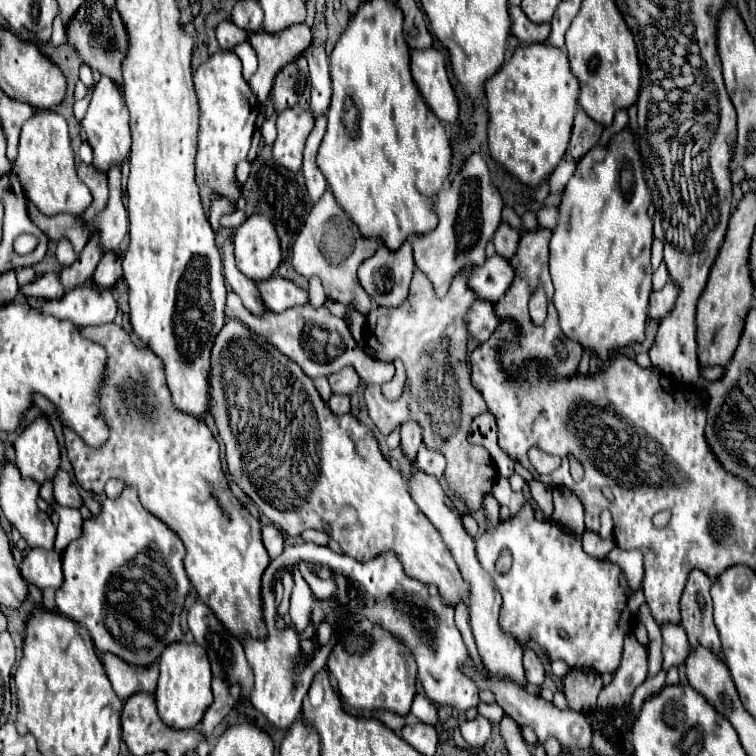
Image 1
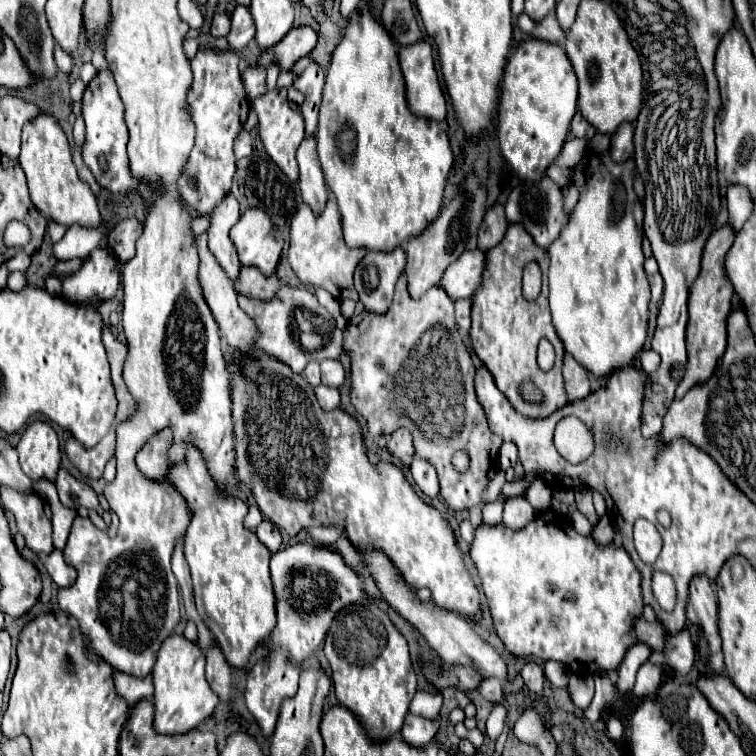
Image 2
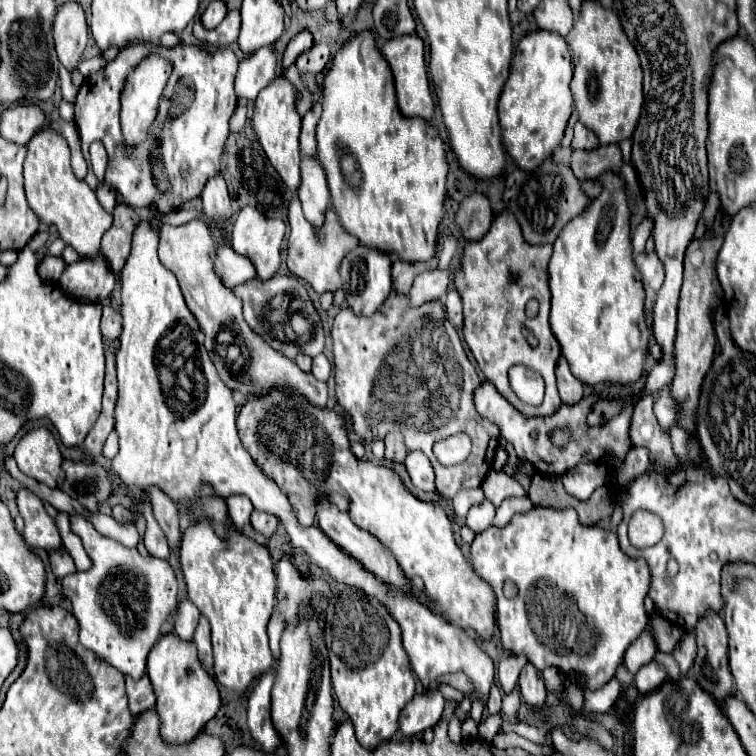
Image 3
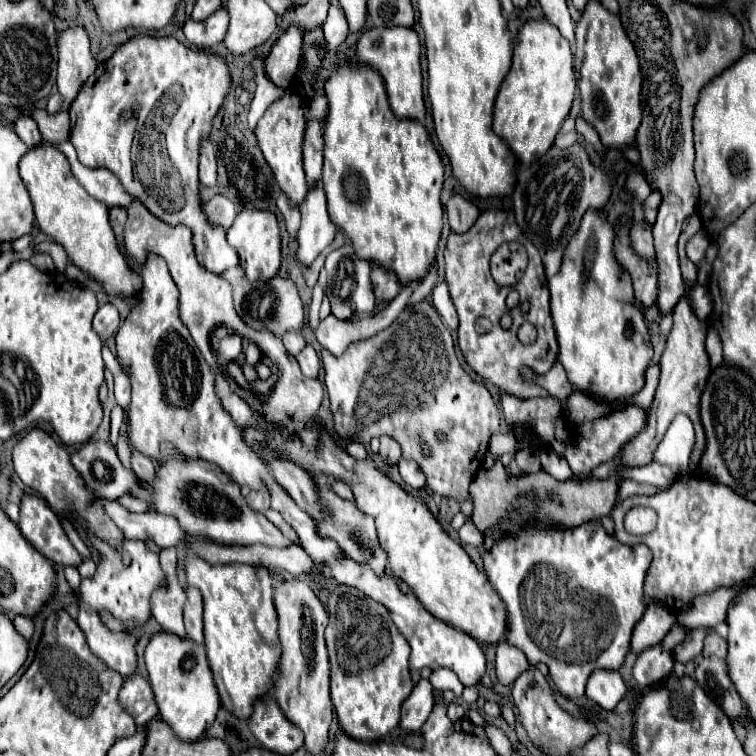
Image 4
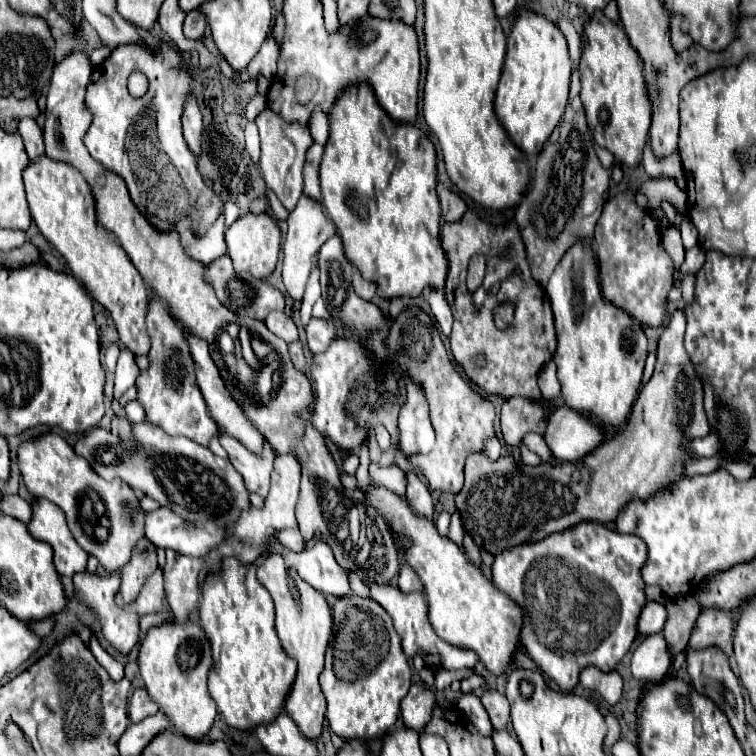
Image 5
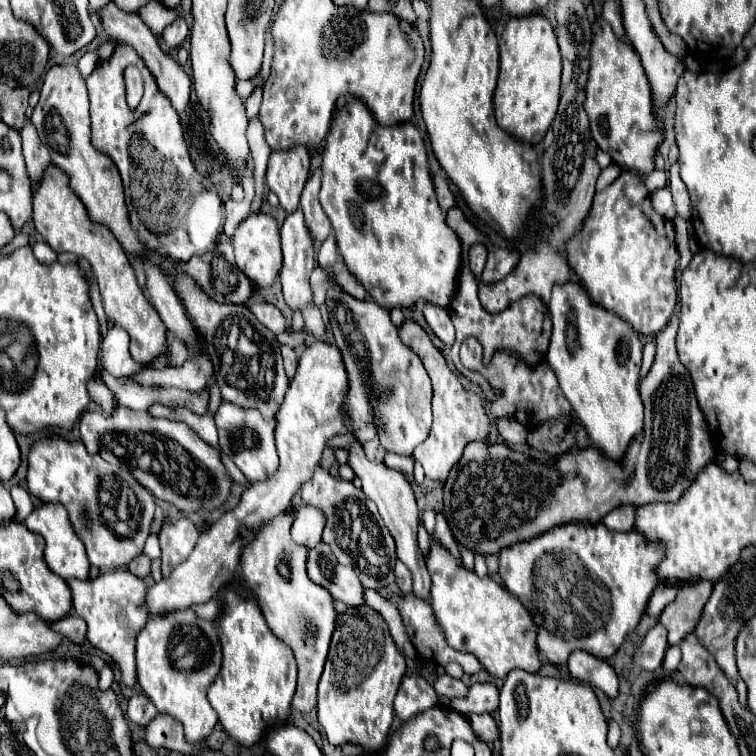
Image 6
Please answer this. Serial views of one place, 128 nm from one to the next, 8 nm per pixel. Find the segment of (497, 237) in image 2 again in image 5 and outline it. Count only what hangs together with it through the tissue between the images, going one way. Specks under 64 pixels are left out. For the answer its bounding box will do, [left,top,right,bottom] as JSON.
[440,188,466,222]

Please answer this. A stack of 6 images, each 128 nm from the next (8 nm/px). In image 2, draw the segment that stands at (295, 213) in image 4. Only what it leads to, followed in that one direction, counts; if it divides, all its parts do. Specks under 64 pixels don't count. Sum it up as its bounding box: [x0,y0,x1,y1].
[288,198,366,302]

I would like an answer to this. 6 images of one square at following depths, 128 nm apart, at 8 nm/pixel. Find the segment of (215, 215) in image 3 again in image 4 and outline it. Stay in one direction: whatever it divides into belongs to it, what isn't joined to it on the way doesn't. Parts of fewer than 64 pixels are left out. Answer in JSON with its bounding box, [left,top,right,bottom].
[200,140,216,186]

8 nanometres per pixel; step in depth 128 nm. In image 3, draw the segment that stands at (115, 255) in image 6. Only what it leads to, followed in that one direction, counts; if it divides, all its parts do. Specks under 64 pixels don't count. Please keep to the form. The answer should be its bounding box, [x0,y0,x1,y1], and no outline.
[24,128,112,258]

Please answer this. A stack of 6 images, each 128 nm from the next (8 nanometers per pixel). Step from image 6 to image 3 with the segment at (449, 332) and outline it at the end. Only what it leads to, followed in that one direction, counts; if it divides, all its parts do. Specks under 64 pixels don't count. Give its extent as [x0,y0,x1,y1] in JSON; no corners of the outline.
[444,288,462,332]

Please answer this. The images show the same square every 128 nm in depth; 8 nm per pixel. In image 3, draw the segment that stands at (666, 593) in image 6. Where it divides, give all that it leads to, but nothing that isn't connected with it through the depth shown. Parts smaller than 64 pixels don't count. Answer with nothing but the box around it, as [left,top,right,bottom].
[624,628,658,674]

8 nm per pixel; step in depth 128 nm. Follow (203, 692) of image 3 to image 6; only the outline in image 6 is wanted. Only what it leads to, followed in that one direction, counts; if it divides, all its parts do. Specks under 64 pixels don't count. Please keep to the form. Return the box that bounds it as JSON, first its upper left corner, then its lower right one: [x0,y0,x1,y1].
[136,608,222,744]

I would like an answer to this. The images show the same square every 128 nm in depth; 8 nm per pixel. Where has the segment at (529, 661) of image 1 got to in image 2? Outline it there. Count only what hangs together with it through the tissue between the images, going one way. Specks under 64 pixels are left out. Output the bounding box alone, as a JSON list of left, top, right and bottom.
[522,662,544,700]

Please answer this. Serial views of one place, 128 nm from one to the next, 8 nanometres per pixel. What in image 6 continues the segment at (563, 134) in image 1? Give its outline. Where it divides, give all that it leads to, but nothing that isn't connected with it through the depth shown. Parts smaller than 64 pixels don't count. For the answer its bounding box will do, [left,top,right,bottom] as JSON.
[494,14,562,146]

